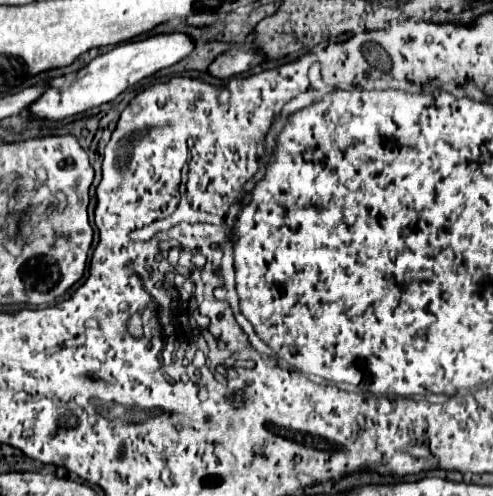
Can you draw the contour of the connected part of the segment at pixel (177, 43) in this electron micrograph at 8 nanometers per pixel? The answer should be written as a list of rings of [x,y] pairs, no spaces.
[[[185,32],[155,34],[145,40],[117,44],[113,50],[99,54],[85,68],[71,72],[67,76],[55,78],[51,88],[37,102],[33,102],[29,106],[29,114],[37,116],[37,118],[63,120],[63,118],[75,116],[79,112],[85,112],[89,108],[101,106],[105,102],[115,100],[123,90],[127,90],[127,86],[141,82],[143,78],[159,72],[161,68],[169,68],[169,66],[185,60],[193,50],[195,50],[195,40]]]

